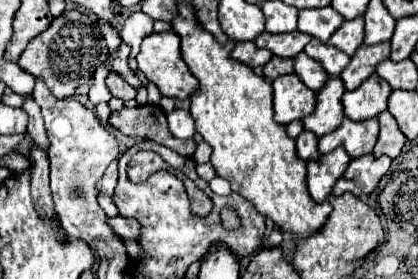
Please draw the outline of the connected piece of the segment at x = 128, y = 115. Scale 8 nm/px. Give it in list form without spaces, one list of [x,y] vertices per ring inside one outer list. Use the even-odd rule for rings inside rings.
[[[135,106],[135,108],[123,108],[119,112],[111,112],[109,124],[117,128],[121,134],[139,138],[139,140],[153,140],[157,144],[163,144],[177,154],[189,158],[195,152],[195,142],[179,140],[175,138],[167,128],[167,118],[161,106]]]

